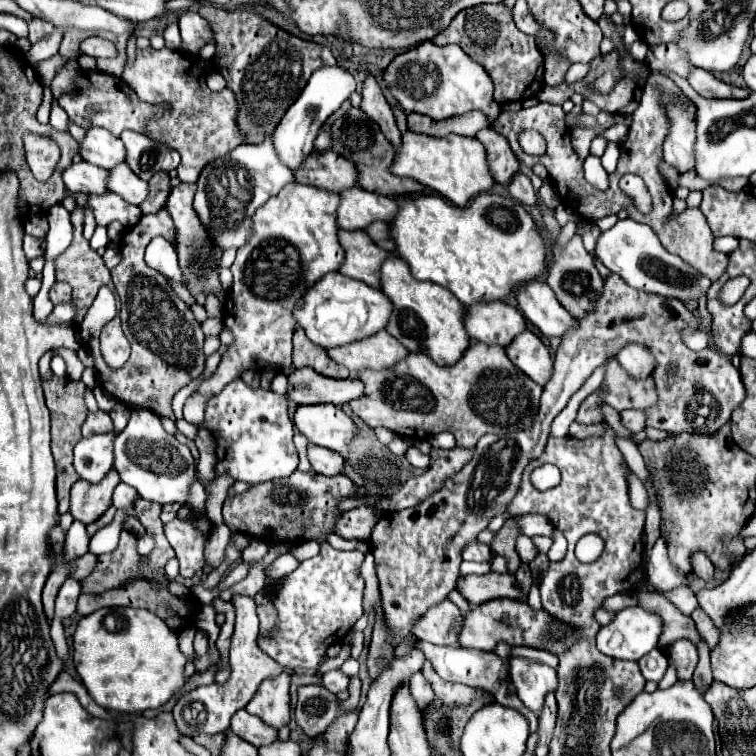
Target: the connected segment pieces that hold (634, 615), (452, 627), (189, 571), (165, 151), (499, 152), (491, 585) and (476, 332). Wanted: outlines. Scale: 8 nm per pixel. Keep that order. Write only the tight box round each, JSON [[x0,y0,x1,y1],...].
[[596,608,662,660],[412,600,462,646],[164,516,214,578],[120,132,180,180],[476,128,518,186],[456,572,520,604],[462,300,526,346]]

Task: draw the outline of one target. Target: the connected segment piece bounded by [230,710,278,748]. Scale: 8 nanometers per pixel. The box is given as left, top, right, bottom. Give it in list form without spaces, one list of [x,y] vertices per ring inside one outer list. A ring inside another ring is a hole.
[[[238,710],[232,716],[230,728],[234,730],[234,734],[238,734],[242,740],[250,742],[256,748],[272,744],[278,740],[278,730],[272,730],[272,726],[268,726],[260,718],[248,714],[246,710]]]

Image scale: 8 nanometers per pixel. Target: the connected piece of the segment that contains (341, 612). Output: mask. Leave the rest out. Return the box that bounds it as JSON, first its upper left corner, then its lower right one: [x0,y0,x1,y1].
[258,542,364,672]

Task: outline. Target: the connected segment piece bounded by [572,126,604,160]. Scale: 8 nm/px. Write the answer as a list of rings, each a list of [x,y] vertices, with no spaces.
[[[598,126],[596,130],[590,130],[590,128],[574,128],[572,130],[572,146],[574,146],[574,150],[576,150],[576,154],[578,154],[580,160],[586,160],[586,156],[590,154],[588,148],[590,148],[592,138],[598,132],[602,132],[602,130],[604,130],[602,126]]]

